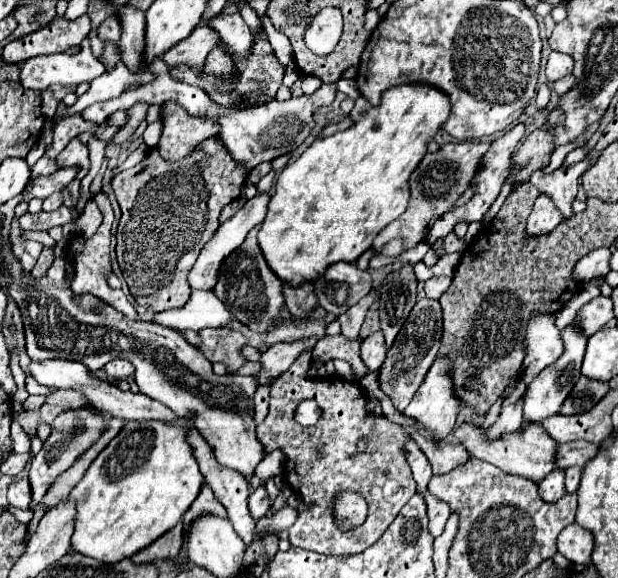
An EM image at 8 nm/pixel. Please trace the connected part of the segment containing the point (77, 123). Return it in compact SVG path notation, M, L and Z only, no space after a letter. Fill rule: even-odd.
M64 102L58 104L58 110L54 114L54 142L50 146L46 146L46 152L44 156L46 158L56 158L66 146L68 142L78 136L80 132L86 132L86 130L96 130L100 124L96 122L90 122L90 120L84 120L82 118L82 112L80 114L66 114L70 106L66 106Z

